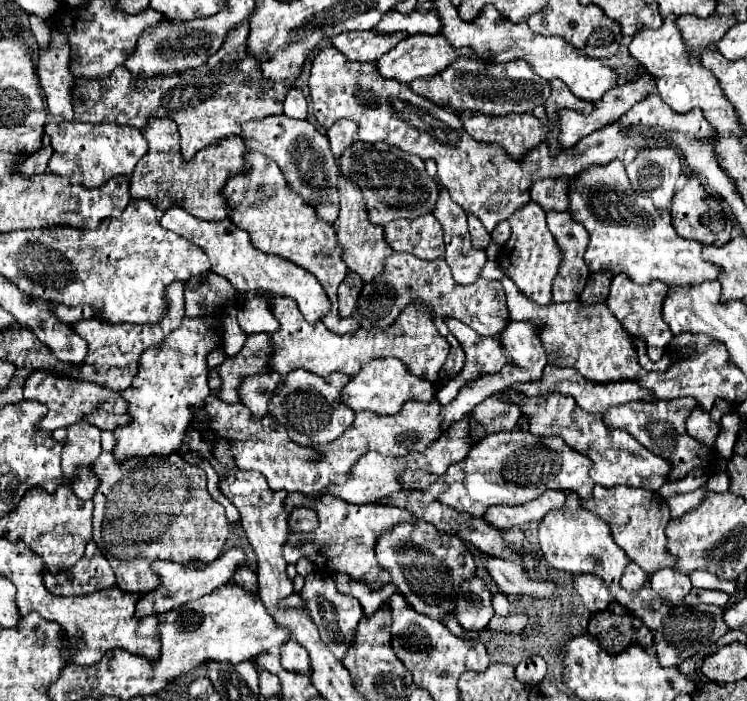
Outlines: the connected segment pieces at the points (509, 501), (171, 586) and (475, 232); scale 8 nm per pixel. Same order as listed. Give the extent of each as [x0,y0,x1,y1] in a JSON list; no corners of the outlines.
[[399,431,593,517],[135,547,245,617],[469,215,491,251]]

